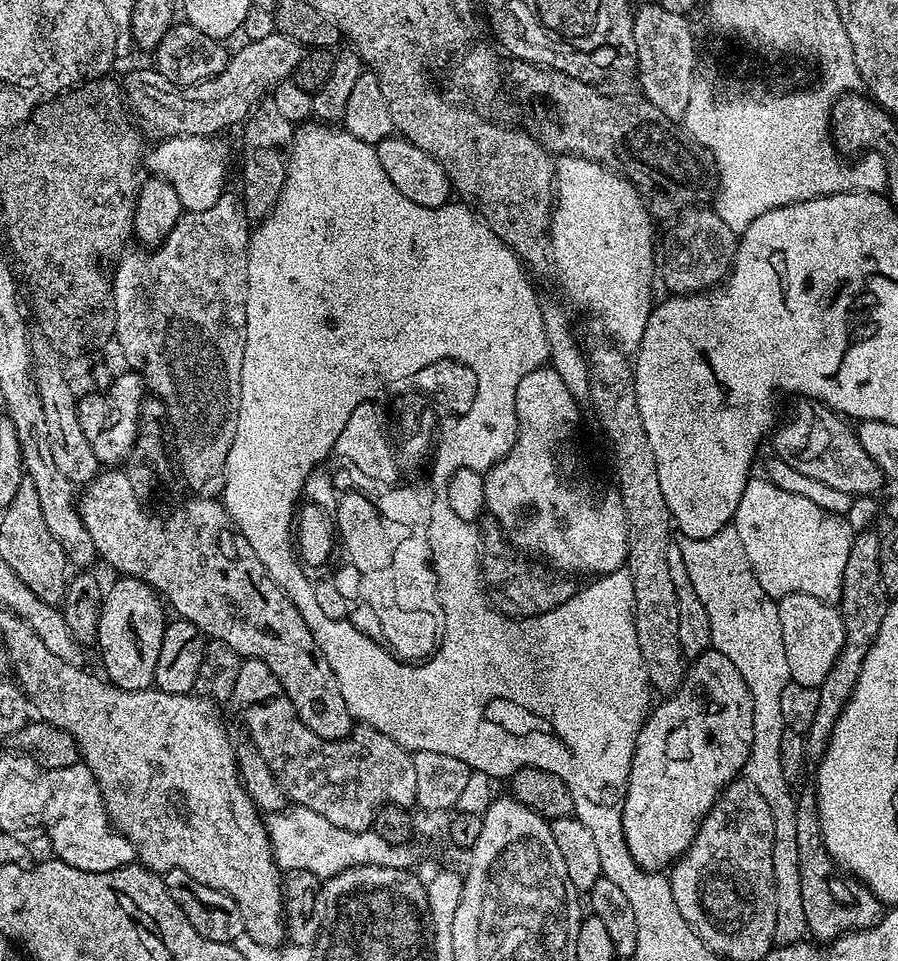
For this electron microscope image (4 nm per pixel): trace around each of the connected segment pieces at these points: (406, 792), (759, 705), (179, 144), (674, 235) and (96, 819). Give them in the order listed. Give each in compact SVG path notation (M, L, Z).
M245 659L241 663L231 703L240 711L243 727L264 759L265 769L275 776L287 797L301 808L322 814L326 822L334 822L342 830L366 832L383 804L411 809L417 803L413 753L368 724L353 727L343 740L318 738L298 718L266 662Z
M732 526L723 528L710 538L695 540L689 536L679 541L682 562L686 566L686 574L694 586L694 594L706 606L706 618L710 622L712 648L726 654L730 662L742 674L746 686L750 690L750 698L754 702L754 742L750 746L750 758L744 763L743 779L762 798L766 798L766 806L770 806L770 814L774 818L774 838L772 839L772 861L774 862L774 902L776 903L776 921L774 922L774 941L777 945L795 944L805 939L806 910L802 910L802 882L800 881L800 863L798 862L798 838L796 837L796 796L792 792L793 785L782 774L779 747L781 745L784 723L782 722L782 690L791 681L790 667L787 665L786 649L783 646L782 623L779 622L779 606L775 599L762 590L758 584L746 551Z
M171 136L169 140L153 143L146 152L146 168L153 177L173 181L178 190L178 198L182 202L184 212L197 212L198 210L210 210L225 195L224 179L228 176L228 164L224 159L228 156L228 148L220 141L220 138L210 136Z
M689 206L680 213L679 216L675 217L672 229L668 232L668 237L664 240L664 256L662 252L662 259L658 264L658 276L664 279L664 284L669 289L667 290L672 294L695 294L705 290L711 290L721 283L727 277L733 263L734 257L736 255L736 241L738 239L737 233L734 233L730 230L730 226L726 226L726 222L722 222L722 218L718 218L715 207L708 206L708 208L696 208L697 206Z
M82 762L62 766L50 776L50 815L52 814L52 848L55 859L78 870L105 872L133 863L132 844L117 832L104 809L100 787L94 774Z

